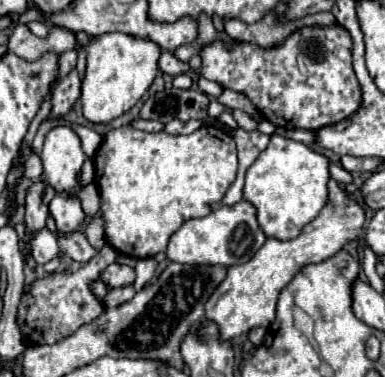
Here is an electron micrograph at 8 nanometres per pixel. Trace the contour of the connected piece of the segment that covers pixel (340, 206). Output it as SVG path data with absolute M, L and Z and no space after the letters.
M333 178L327 182L327 188L329 188L327 206L319 212L319 216L313 222L309 222L301 230L297 238L287 242L267 238L263 248L249 262L241 266L231 266L227 272L227 278L215 288L215 292L205 304L203 322L215 322L219 328L221 340L233 340L237 336L249 334L249 330L259 326L269 328L269 324L275 320L279 292L291 282L291 278L303 266L317 264L331 258L349 240L359 236L365 224L363 208L345 190L341 190Z

